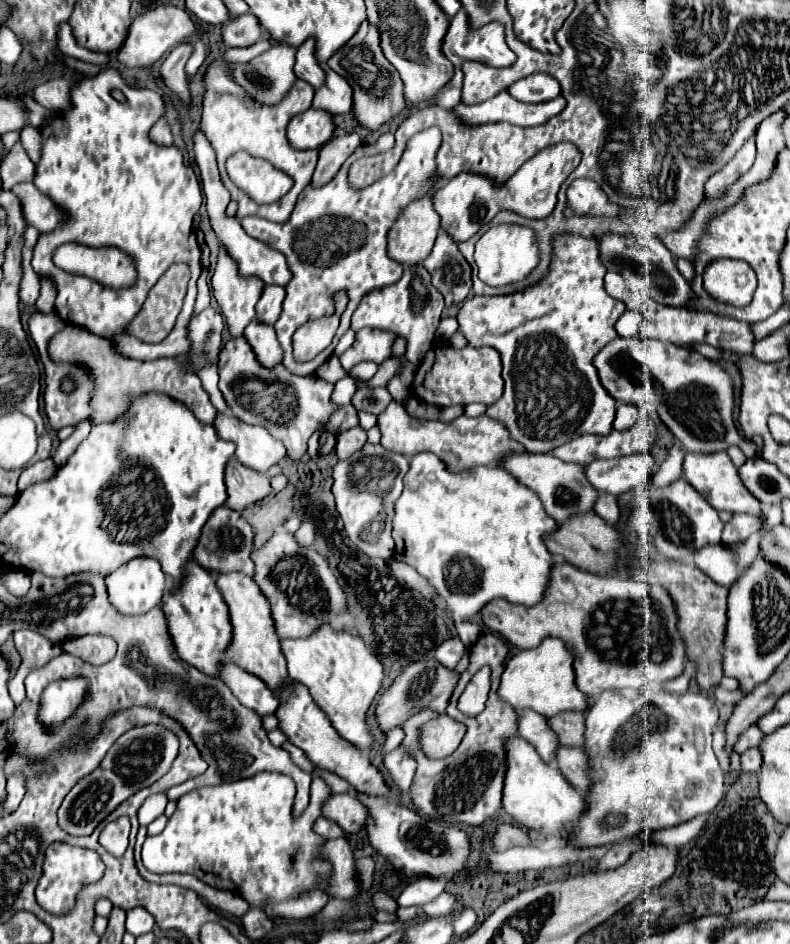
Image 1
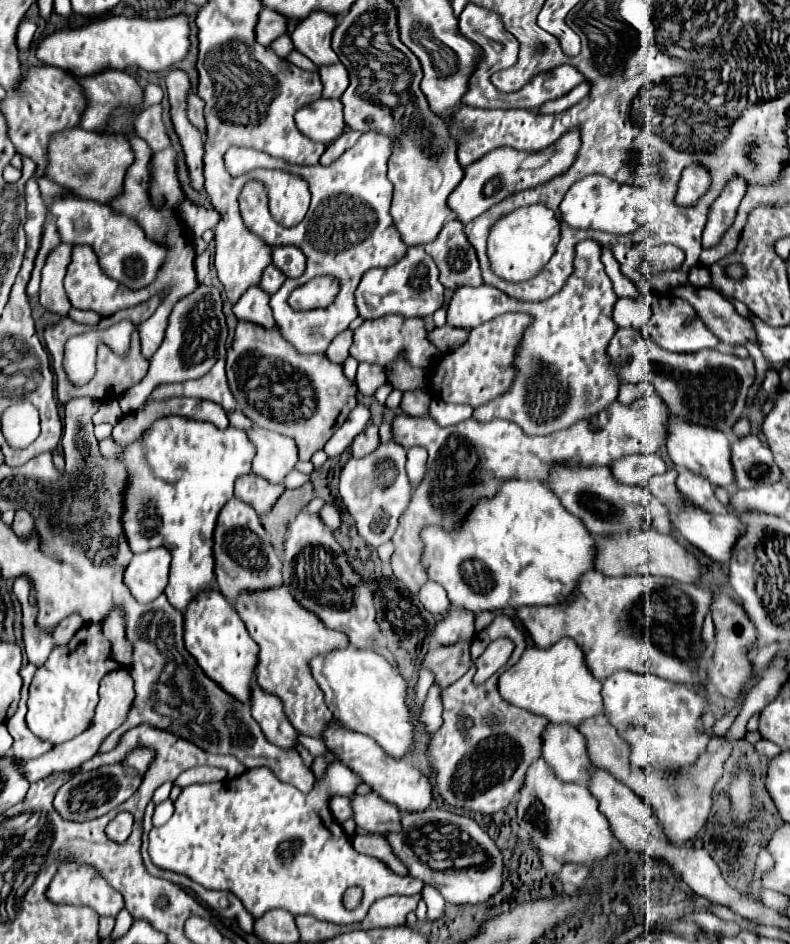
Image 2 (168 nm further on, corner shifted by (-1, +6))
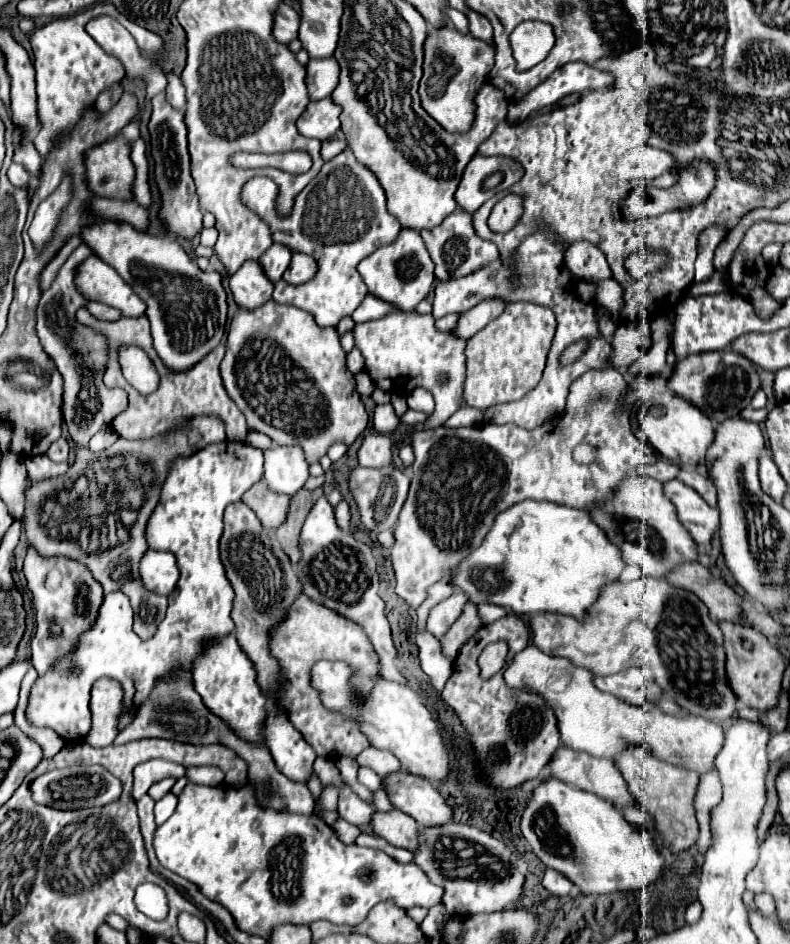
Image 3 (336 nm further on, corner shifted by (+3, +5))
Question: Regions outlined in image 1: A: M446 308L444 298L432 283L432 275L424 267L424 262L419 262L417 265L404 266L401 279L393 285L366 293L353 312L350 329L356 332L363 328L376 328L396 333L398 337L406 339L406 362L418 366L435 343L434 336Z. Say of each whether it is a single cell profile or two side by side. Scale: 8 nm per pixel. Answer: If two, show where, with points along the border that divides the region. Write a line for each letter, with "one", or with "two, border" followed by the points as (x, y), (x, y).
A: one

